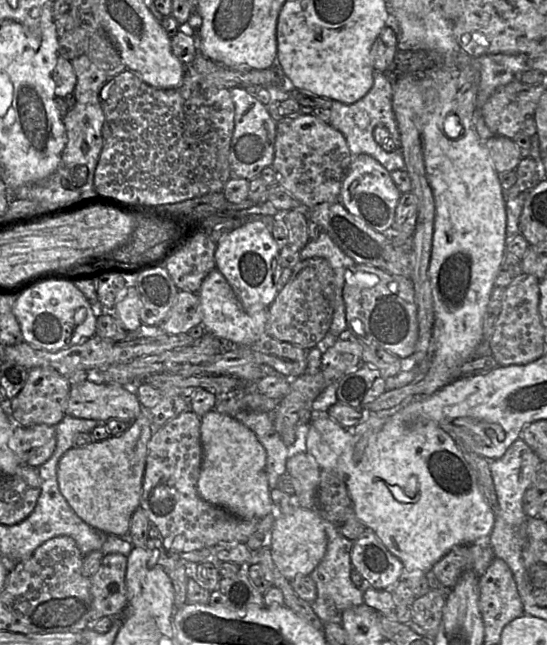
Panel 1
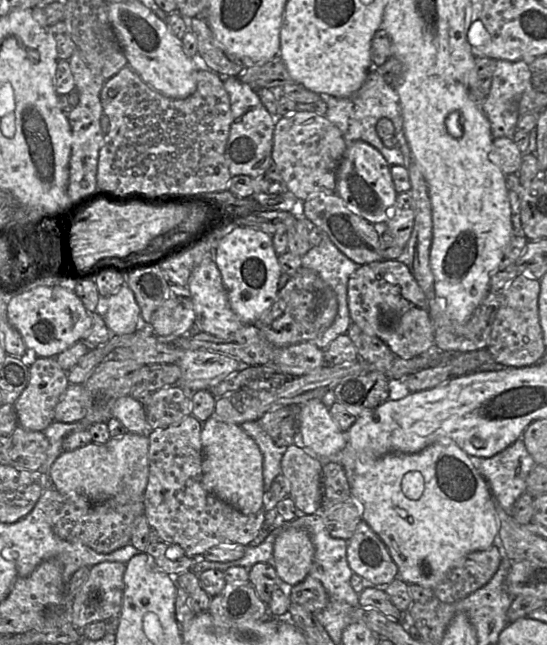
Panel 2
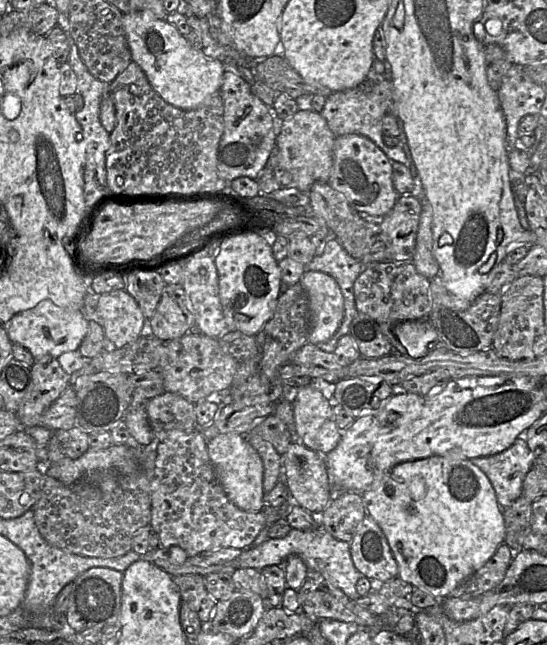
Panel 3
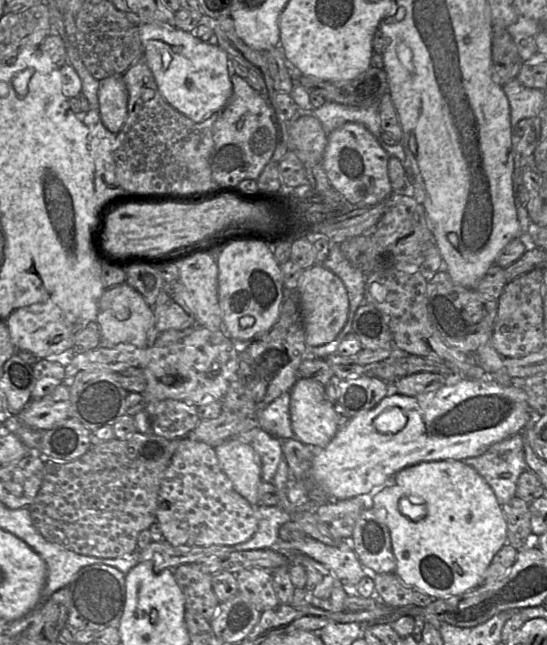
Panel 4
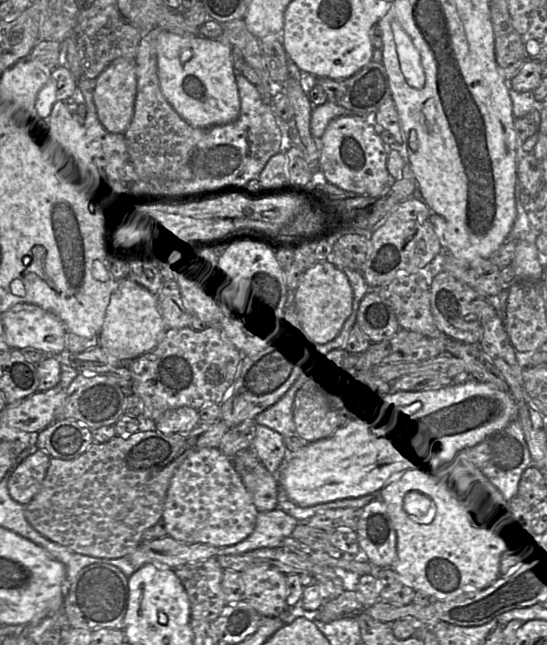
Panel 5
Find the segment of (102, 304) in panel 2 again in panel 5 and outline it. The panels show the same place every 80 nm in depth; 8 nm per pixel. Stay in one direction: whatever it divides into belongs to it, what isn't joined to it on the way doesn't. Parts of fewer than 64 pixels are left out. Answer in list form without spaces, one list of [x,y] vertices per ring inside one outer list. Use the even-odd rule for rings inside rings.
[[[125,275],[116,280],[117,287],[112,293],[99,335],[99,346],[107,349],[122,364],[154,349],[164,338],[166,326],[156,296]]]

